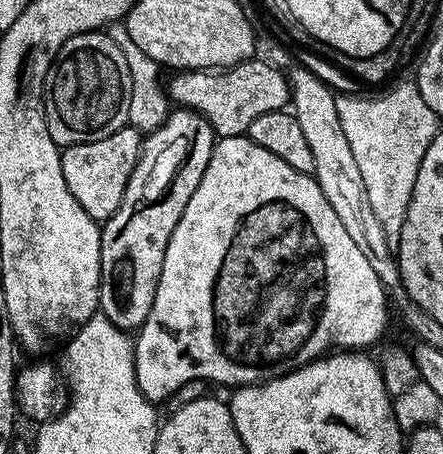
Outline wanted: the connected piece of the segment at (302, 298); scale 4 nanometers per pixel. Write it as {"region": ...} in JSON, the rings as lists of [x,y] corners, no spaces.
{"region":[[[246,135],[219,138],[208,161],[208,169],[204,169],[204,177],[200,177],[200,185],[196,185],[196,193],[192,193],[192,201],[188,201],[176,229],[172,229],[152,309],[134,339],[134,368],[138,388],[151,403],[161,405],[189,379],[207,379],[210,383],[223,383],[229,389],[237,389],[251,383],[279,379],[289,371],[300,369],[335,349],[370,349],[366,347],[372,346],[386,331],[386,303],[388,307],[388,292],[380,277],[376,277],[372,265],[368,265],[368,257],[360,253],[356,241],[352,241],[348,229],[344,229],[344,224],[340,217],[336,217],[332,205],[328,205],[328,197],[324,197],[313,175],[305,175],[292,169],[288,161],[280,161],[276,153],[260,149],[260,145],[256,145]]]}

